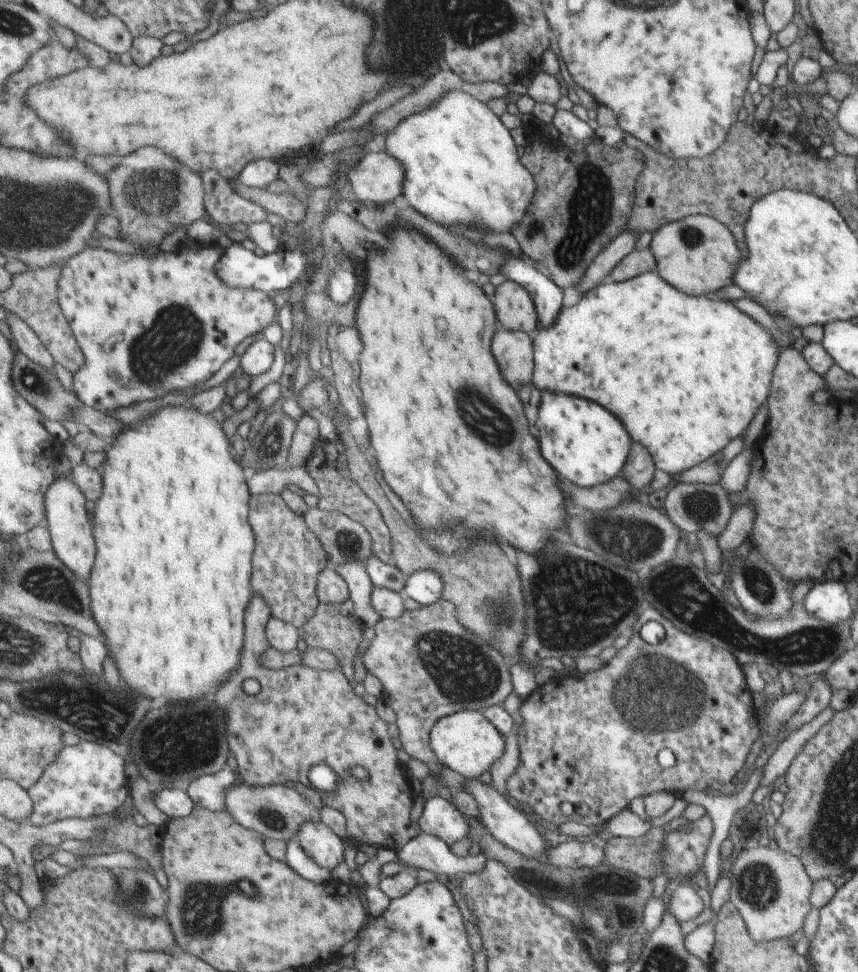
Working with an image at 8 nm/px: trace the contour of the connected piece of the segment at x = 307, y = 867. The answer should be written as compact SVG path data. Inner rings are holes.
M293 840L287 843L286 862L297 874L315 884L325 884L332 880L331 871L319 866L297 841Z

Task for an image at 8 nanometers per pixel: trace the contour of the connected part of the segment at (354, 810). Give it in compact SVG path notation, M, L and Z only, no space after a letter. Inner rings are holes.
M254 596L253 604L249 606L241 666L233 674L233 678L223 685L217 684L213 689L216 704L226 717L228 743L234 754L232 762L237 765L240 778L253 788L283 784L311 786L311 770L321 764L329 765L337 773L337 786L333 792L325 792L324 805L343 812L343 816L347 818L347 832L357 845L363 846L363 850L375 850L379 846L397 850L420 832L419 828L415 829L409 823L415 793L408 783L406 768L399 762L401 752L397 752L397 749L401 745L402 728L398 727L398 722L390 724L389 720L385 720L376 703L365 703L355 692L355 682L351 682L339 669L329 671L313 668L305 663L283 669L268 669L261 665L261 657L271 645L267 627L272 612L263 597ZM247 680L257 680L260 691L254 695L247 694L243 688ZM353 765L361 766L367 772L366 778L357 780L351 776Z

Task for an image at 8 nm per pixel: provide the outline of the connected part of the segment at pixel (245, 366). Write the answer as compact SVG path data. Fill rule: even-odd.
M262 336L252 340L246 348L241 350L240 368L242 373L250 377L250 381L263 372L267 372L275 362L275 348L273 344Z

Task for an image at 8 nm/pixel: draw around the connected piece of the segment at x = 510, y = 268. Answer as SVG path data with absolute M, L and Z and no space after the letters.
M509 258L499 273L522 285L535 299L537 331L544 331L554 323L562 307L561 289L539 273L529 258Z

